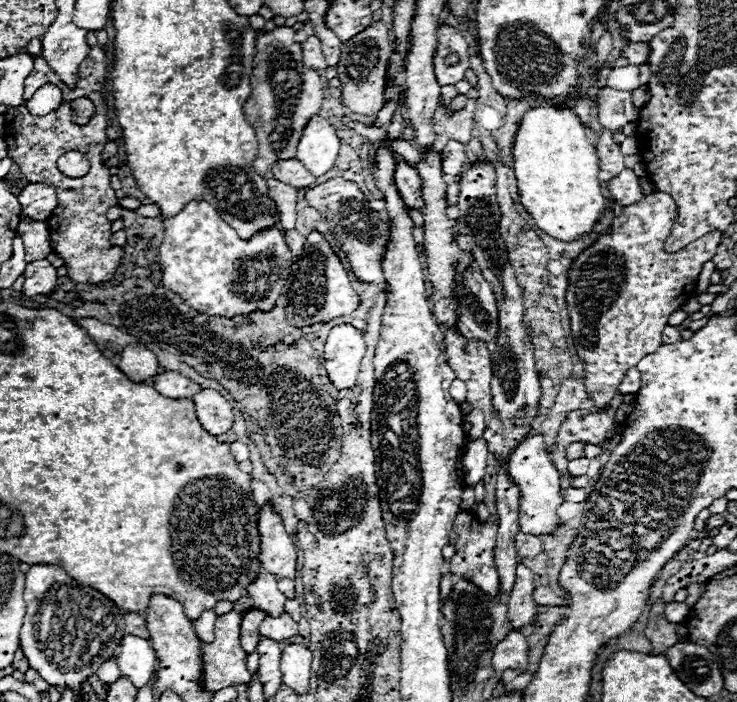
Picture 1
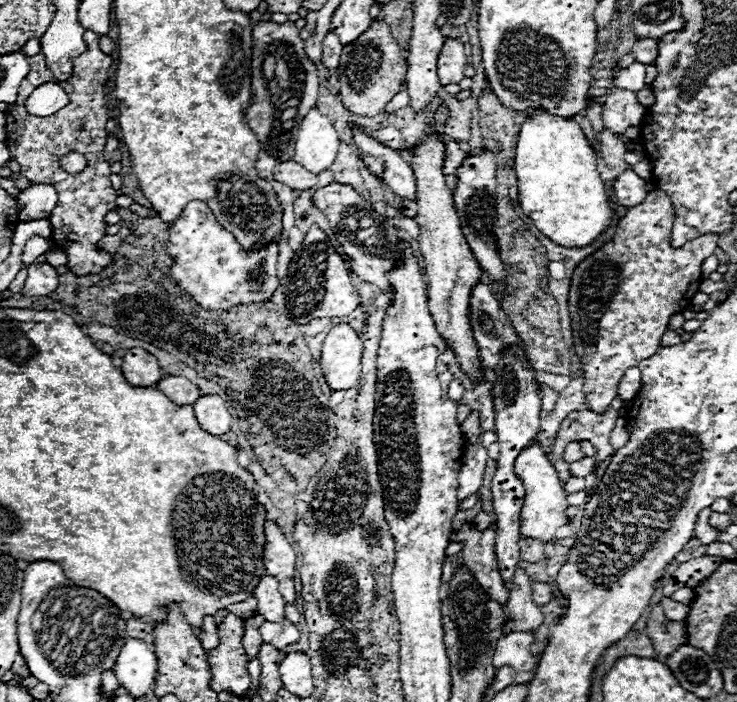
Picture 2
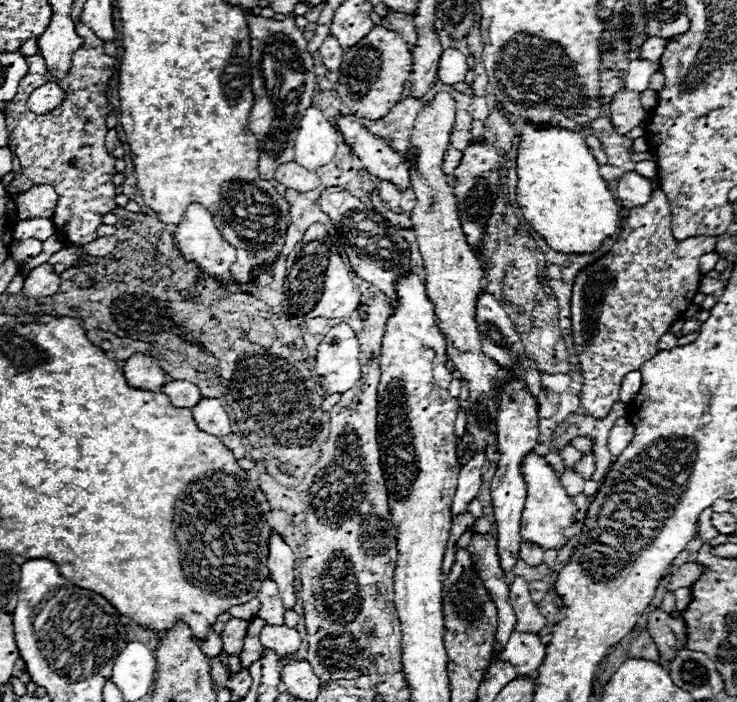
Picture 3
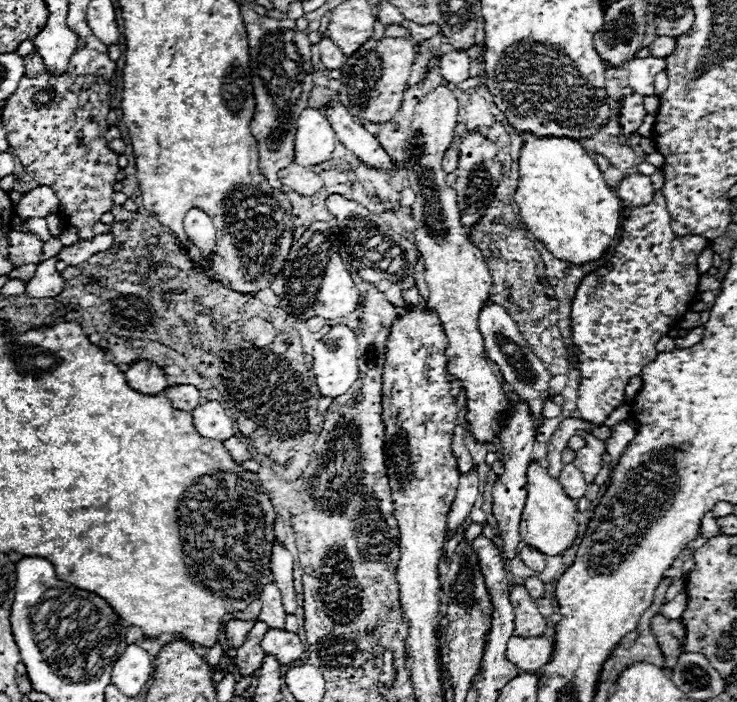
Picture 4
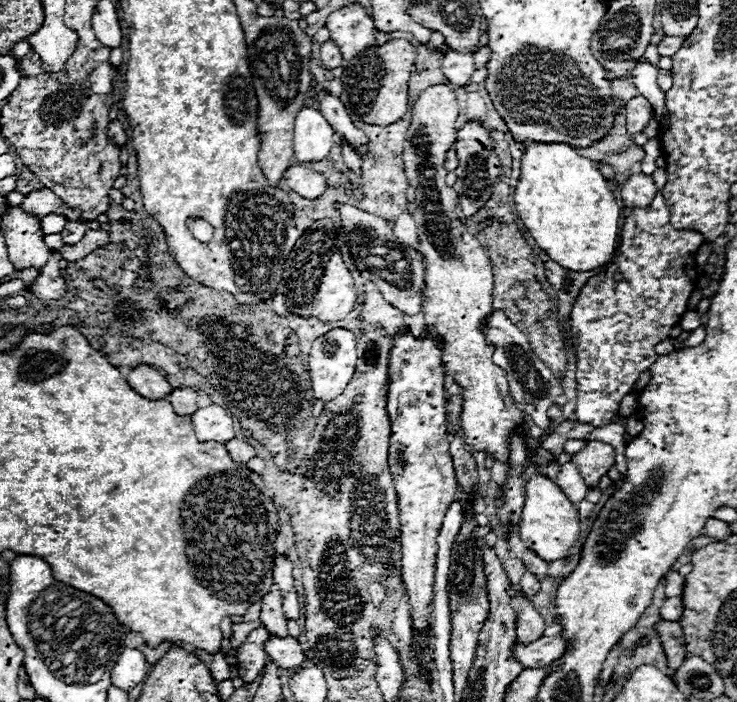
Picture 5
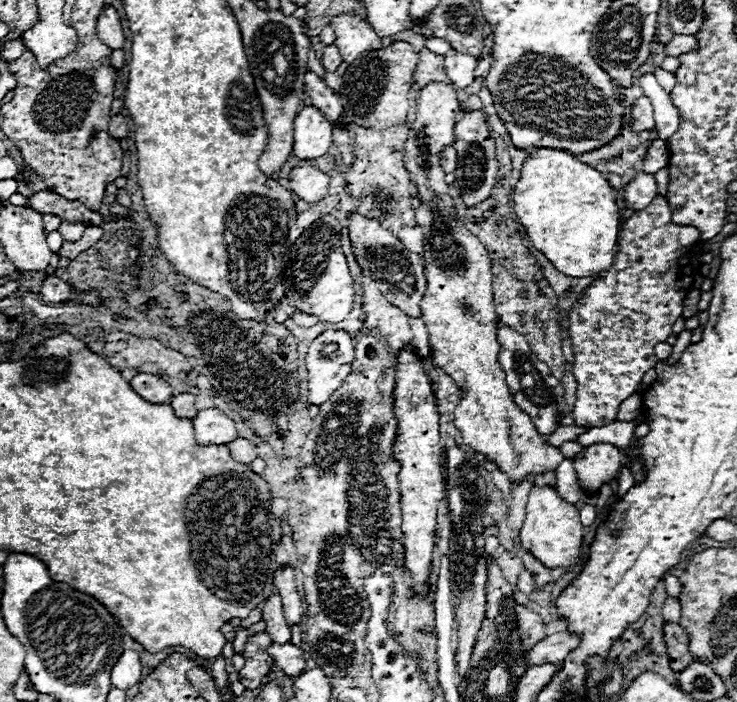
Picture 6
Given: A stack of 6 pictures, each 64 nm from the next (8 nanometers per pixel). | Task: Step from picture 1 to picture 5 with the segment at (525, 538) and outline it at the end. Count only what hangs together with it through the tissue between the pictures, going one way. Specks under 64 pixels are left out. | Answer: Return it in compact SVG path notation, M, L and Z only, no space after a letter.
M526 550L526 554L522 556L522 562L524 562L524 566L526 566L534 576L538 576L540 580L542 580L542 578L546 578L548 562L544 562L540 556L536 556L536 552Z

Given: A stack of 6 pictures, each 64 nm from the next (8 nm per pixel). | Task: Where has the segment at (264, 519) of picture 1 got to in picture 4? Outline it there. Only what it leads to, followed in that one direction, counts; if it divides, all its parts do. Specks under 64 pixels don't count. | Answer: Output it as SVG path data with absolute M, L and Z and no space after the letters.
M276 540L274 548L272 548L270 568L272 568L272 574L274 574L274 584L280 588L286 614L294 614L296 608L298 608L296 592L294 592L294 586L292 586L292 566L294 566L294 556Z

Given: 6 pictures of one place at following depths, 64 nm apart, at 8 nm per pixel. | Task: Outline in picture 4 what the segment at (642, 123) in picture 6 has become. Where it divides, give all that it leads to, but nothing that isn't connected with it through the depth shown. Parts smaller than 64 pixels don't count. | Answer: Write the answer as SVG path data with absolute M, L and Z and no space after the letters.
M630 94L630 96L624 96L620 100L620 116L618 116L618 122L624 130L624 134L632 134L640 128L642 120L646 116L646 110L644 110L644 102L642 102L642 96L640 94Z

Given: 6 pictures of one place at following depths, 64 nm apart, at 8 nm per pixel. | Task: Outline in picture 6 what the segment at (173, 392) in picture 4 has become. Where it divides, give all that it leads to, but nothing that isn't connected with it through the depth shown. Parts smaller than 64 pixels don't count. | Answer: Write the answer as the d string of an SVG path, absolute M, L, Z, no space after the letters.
M182 392L170 398L170 406L174 408L176 416L182 418L194 418L196 416L196 406L194 406L194 394L190 392Z

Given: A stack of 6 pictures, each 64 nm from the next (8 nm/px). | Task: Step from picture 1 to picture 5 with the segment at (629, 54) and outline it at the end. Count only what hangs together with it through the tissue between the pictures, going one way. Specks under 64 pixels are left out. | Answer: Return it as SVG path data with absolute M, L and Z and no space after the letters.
M664 36L664 38L656 44L658 54L660 54L660 56L672 56L672 54L676 54L676 52L680 50L682 42L684 42L684 36Z

